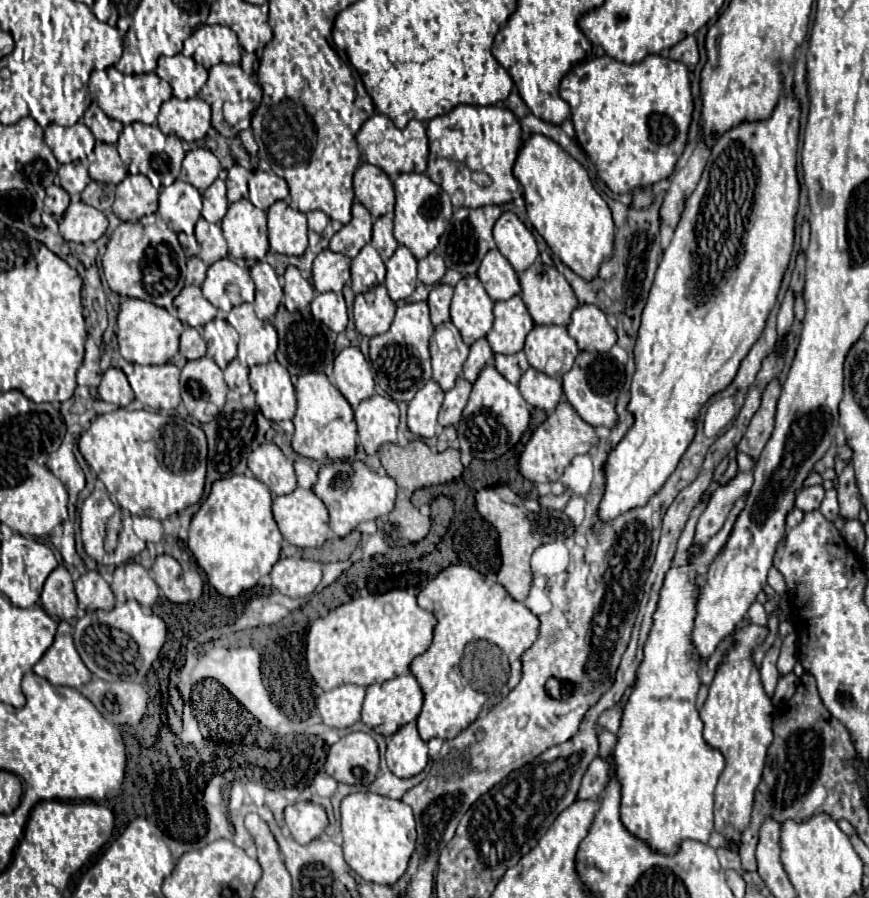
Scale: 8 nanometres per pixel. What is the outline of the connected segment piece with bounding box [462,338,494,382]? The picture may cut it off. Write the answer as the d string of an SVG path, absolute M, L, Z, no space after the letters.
M486 338L476 340L476 342L470 346L470 356L468 356L468 360L464 362L462 376L464 376L468 382L476 382L480 370L482 370L486 364L492 364L492 358L494 358L494 352L490 350L488 340L486 340Z

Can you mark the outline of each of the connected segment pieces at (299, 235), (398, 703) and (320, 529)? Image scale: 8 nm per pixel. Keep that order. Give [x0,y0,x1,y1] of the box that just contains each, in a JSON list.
[[267,200,308,256],[362,674,424,736],[272,488,330,548]]

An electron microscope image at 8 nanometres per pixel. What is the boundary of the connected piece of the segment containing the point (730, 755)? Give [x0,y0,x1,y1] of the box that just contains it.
[700,624,772,842]

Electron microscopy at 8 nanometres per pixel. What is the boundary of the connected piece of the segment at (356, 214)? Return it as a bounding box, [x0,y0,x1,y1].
[330,202,372,258]

